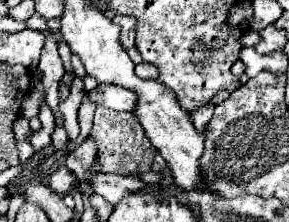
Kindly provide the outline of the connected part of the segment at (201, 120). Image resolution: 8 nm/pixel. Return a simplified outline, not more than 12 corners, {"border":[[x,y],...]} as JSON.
{"border":[[209,103],[190,118],[197,131],[203,132],[213,116],[215,105]]}

